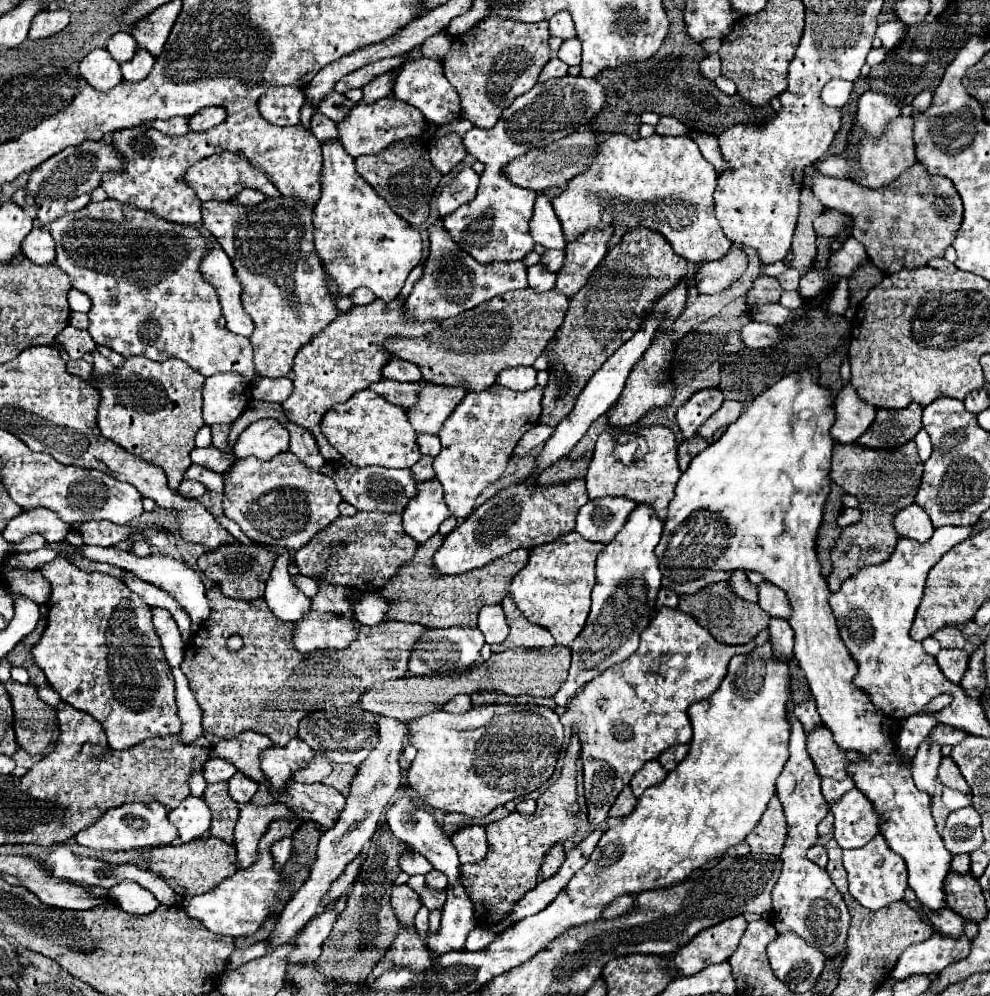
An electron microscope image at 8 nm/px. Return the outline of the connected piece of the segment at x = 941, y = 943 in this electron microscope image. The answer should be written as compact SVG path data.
M934 932L926 942L912 944L906 948L894 970L894 980L906 980L914 974L934 974L950 966L952 962L958 962L970 954L970 938L964 934L960 938L950 938L946 934Z

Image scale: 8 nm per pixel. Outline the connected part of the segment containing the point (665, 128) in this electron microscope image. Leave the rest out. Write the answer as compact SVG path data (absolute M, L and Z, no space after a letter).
M660 118L660 124L656 126L656 132L662 134L662 136L686 136L688 134L688 128L678 122L676 118Z

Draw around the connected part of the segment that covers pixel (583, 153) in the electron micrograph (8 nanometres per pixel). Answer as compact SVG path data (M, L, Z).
M574 132L554 144L548 144L542 148L532 148L524 156L518 156L512 162L508 162L506 164L506 178L516 186L530 188L536 192L542 192L550 186L562 186L570 178L574 178L576 174L584 172L590 166L590 162L596 156L596 148L598 148L598 144L596 144L594 132Z

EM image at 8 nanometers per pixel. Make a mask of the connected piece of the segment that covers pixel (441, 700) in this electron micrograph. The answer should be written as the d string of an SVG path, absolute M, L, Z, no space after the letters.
M554 646L554 648L540 648L534 652L526 652L526 648L516 648L516 650L492 654L492 658L476 670L454 672L454 674L444 674L444 676L418 676L418 678L402 676L398 680L378 682L370 686L360 696L358 702L360 702L360 708L370 714L388 716L394 720L412 720L412 718L424 716L426 712L440 710L446 704L446 700L452 700L458 694L472 694L480 690L496 690L496 692L514 694L514 696L528 694L528 696L550 698L566 682L568 668L570 668L568 648Z

